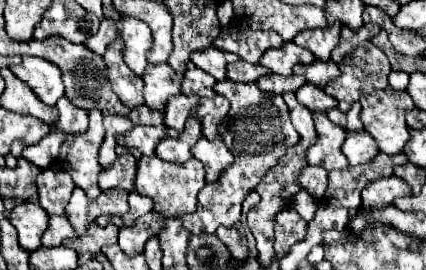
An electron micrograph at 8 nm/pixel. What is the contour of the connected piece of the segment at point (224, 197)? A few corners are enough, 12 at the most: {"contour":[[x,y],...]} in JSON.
{"contour":[[222,80],[218,134],[234,164],[206,184],[184,228],[240,222],[244,198],[298,140],[280,94]]}

